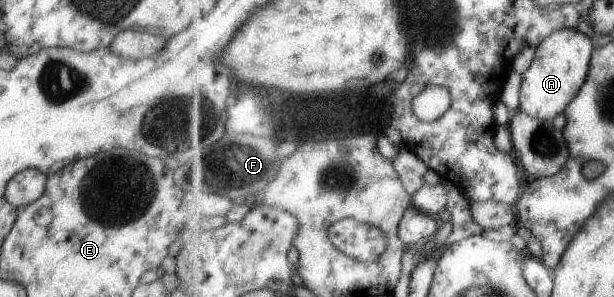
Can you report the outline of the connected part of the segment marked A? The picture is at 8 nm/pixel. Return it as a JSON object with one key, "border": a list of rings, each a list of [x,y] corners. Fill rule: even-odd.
{"border":[[[565,28],[563,31],[553,33],[549,39],[545,39],[537,48],[530,68],[524,73],[522,105],[520,109],[525,111],[525,113],[529,113],[535,119],[541,119],[541,121],[553,121],[558,115],[566,113],[569,105],[577,99],[581,89],[587,83],[596,49],[595,41],[589,35],[581,33],[578,29]]]}

